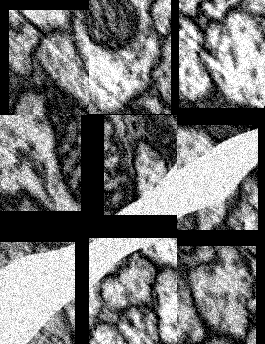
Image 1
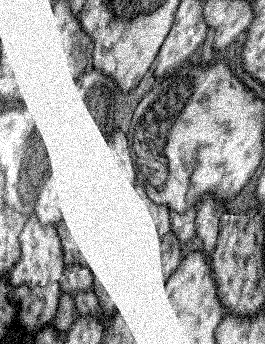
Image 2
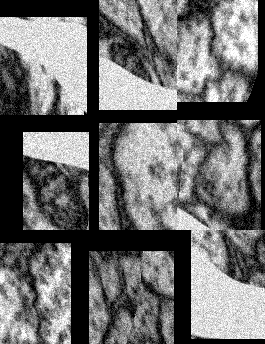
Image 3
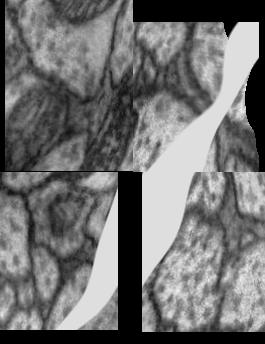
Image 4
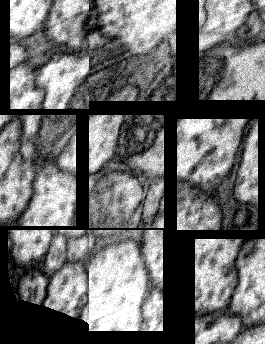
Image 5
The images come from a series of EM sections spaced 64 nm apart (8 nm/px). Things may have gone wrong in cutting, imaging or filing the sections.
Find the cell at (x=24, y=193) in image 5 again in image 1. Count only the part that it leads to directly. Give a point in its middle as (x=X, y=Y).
(x=221, y=287)

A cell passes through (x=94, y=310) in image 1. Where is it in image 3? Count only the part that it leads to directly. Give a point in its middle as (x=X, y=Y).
(x=109, y=271)

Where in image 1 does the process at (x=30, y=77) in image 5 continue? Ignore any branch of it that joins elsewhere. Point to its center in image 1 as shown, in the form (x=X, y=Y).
(x=252, y=214)

